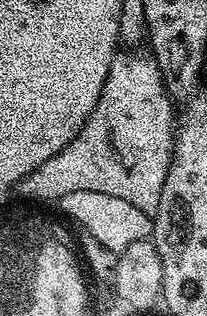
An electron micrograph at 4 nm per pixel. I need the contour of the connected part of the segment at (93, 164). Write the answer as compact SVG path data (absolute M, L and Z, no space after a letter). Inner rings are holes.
M118 54L107 73L103 93L79 134L59 153L55 153L39 169L35 169L26 179L17 184L16 194L30 195L33 199L53 199L60 201L67 193L90 191L107 193L107 197L119 197L147 216L154 216L159 209L159 197L163 181L173 160L175 142L175 107L161 78L161 70L148 54Z

